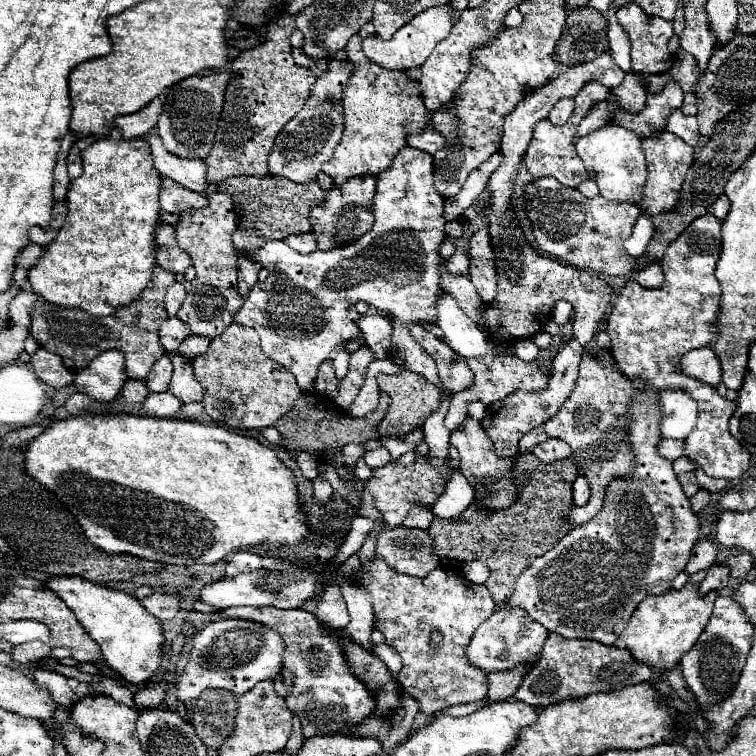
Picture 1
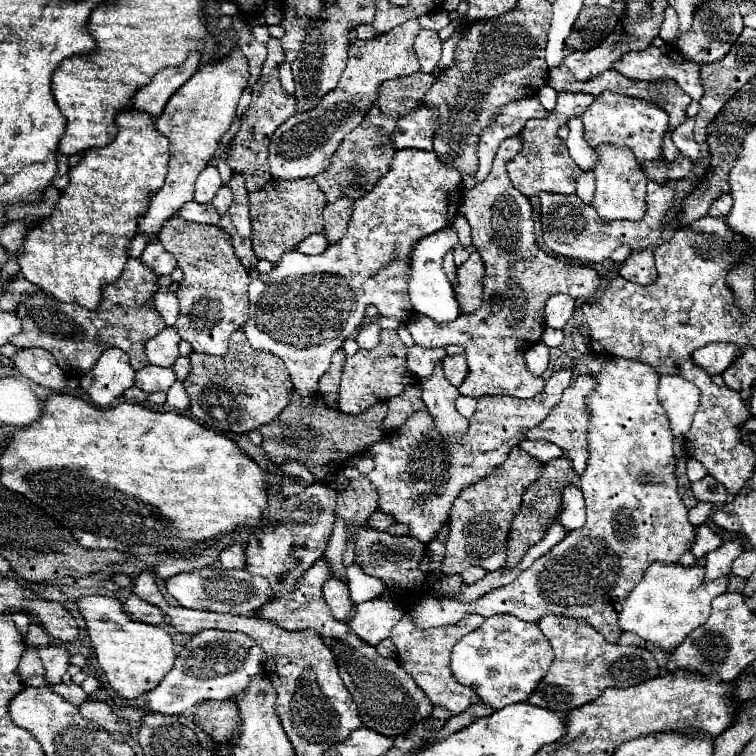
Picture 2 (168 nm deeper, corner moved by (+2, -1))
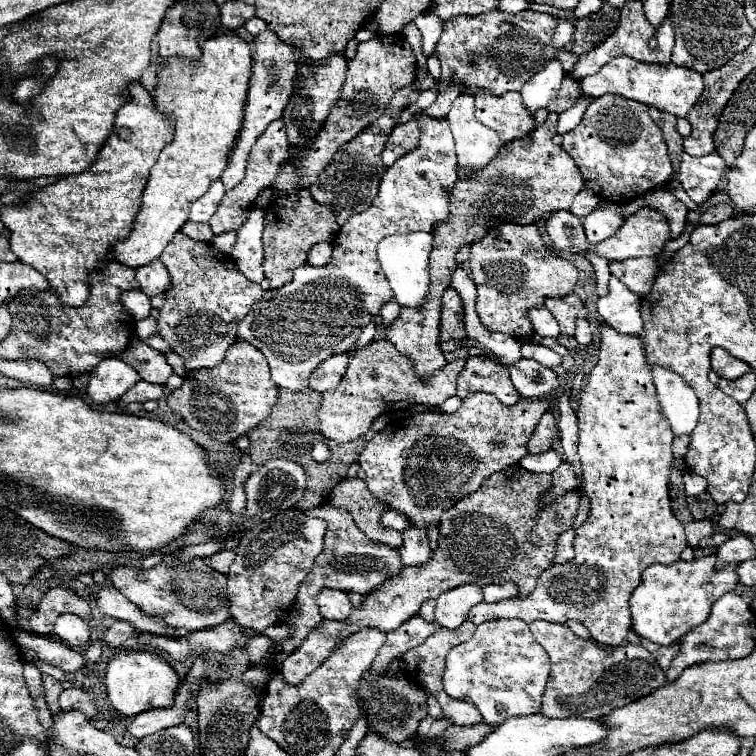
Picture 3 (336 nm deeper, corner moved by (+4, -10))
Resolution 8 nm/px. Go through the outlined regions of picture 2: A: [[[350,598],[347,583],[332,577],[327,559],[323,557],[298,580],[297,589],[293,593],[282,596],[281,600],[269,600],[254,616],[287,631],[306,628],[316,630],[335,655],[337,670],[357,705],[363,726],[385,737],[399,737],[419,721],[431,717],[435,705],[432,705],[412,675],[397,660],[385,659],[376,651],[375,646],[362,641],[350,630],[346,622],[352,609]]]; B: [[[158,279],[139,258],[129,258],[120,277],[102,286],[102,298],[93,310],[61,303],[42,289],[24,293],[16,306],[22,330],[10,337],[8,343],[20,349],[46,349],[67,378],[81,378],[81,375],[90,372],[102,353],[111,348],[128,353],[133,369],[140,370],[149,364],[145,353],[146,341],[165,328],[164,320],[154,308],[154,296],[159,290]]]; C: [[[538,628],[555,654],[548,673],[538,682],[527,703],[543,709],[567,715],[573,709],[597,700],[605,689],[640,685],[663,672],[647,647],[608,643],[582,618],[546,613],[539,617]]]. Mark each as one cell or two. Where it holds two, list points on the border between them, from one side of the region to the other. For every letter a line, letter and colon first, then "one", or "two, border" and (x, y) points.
A: two, border (331, 578), (321, 586), (322, 599), (327, 604), (331, 614), (345, 622)
B: one
C: one

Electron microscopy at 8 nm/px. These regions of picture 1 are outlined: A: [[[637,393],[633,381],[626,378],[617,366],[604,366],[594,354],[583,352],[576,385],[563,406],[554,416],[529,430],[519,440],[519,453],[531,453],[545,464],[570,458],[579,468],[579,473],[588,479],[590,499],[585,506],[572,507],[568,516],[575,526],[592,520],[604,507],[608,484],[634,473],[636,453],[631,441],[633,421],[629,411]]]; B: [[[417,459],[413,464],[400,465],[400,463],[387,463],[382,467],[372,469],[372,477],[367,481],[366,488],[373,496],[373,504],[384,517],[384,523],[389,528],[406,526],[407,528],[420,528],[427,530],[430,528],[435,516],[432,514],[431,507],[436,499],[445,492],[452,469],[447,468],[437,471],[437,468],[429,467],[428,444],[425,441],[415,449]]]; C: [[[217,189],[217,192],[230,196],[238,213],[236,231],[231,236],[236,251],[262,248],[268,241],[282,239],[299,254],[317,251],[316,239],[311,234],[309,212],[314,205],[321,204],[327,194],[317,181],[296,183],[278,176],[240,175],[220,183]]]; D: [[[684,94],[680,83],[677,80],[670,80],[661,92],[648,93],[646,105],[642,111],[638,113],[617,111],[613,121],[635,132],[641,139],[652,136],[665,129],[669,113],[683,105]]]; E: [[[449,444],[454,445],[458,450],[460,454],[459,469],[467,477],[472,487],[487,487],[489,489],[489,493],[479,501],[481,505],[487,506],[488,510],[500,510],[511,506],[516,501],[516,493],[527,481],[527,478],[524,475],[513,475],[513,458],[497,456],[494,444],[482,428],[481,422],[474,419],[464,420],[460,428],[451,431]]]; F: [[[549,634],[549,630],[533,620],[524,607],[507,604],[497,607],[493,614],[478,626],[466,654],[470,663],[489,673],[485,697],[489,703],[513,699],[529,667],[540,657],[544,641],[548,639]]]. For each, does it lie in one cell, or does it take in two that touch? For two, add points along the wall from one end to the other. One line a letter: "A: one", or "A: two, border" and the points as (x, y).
A: two, border (531, 453), (531, 450), (538, 443), (556, 437), (561, 439), (570, 449), (570, 457)
B: two, border (430, 507), (425, 503), (416, 503), (407, 512), (402, 524)
C: two, border (310, 232), (290, 233), (282, 238)
D: one
E: one
F: two, border (529, 666), (525, 662), (519, 662), (505, 670), (489, 673)

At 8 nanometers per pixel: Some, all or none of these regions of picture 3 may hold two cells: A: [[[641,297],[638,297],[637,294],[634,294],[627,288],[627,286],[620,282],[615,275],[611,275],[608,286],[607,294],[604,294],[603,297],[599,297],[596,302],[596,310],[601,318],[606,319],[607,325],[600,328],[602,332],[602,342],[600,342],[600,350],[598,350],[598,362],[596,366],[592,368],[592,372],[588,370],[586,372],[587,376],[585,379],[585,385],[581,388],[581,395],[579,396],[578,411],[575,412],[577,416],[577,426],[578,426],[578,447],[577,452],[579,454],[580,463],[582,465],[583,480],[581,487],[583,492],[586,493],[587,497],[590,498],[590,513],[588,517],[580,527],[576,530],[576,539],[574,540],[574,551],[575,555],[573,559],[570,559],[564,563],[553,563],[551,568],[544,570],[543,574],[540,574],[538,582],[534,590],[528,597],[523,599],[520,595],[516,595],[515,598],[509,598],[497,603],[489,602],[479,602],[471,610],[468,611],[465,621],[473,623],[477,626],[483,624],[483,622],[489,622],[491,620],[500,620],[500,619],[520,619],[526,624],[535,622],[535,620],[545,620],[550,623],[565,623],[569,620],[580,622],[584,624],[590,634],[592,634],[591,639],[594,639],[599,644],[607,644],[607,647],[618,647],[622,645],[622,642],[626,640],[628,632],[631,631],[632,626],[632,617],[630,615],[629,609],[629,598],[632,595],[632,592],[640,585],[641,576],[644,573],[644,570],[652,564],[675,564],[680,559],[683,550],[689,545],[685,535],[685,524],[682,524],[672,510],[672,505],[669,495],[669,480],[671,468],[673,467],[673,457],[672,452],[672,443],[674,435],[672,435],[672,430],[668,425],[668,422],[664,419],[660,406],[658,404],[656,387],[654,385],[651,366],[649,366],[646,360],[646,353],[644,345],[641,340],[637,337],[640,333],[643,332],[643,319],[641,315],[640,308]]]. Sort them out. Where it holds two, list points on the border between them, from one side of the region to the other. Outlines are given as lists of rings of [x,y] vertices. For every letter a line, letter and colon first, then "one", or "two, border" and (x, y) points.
A: two, border (607, 325), (614, 327), (621, 333), (636, 335)

